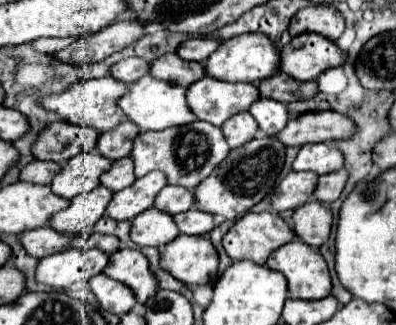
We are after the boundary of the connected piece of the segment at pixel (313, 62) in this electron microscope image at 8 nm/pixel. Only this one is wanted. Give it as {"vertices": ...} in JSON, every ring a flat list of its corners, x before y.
{"vertices":[[306,32,280,50,280,70,296,80,316,80,324,70,338,68,346,62,346,52,334,40,316,32]]}

